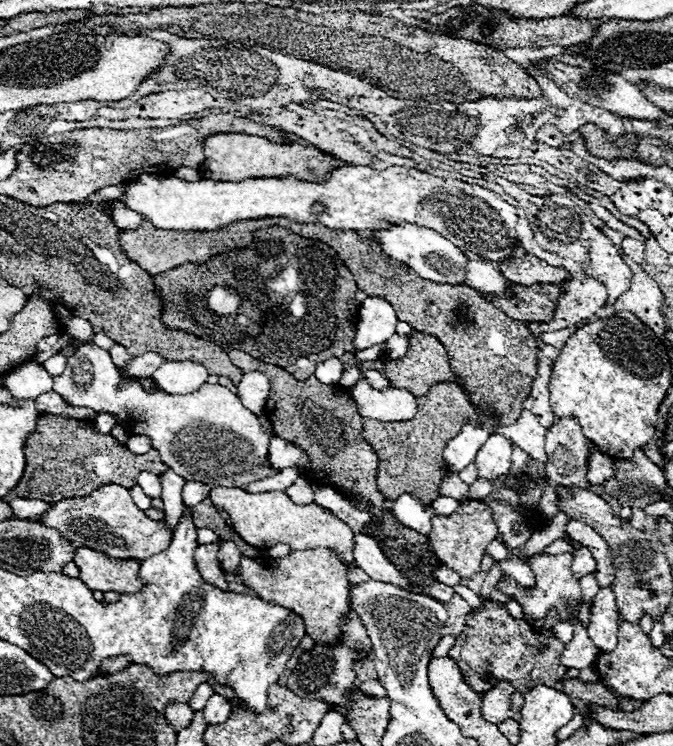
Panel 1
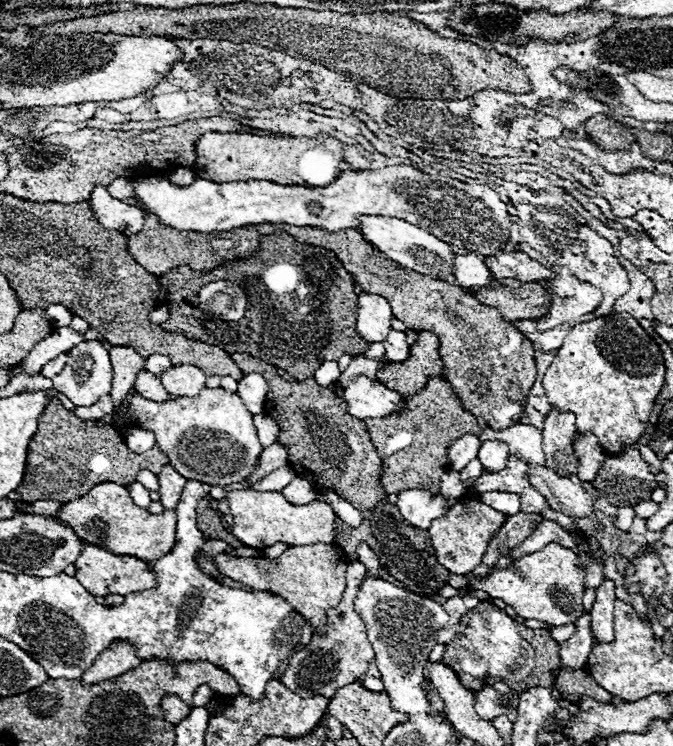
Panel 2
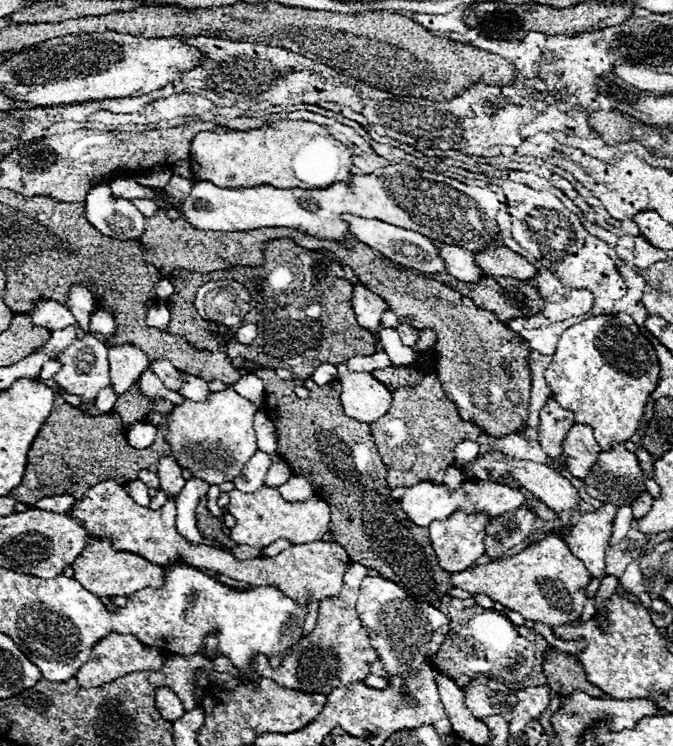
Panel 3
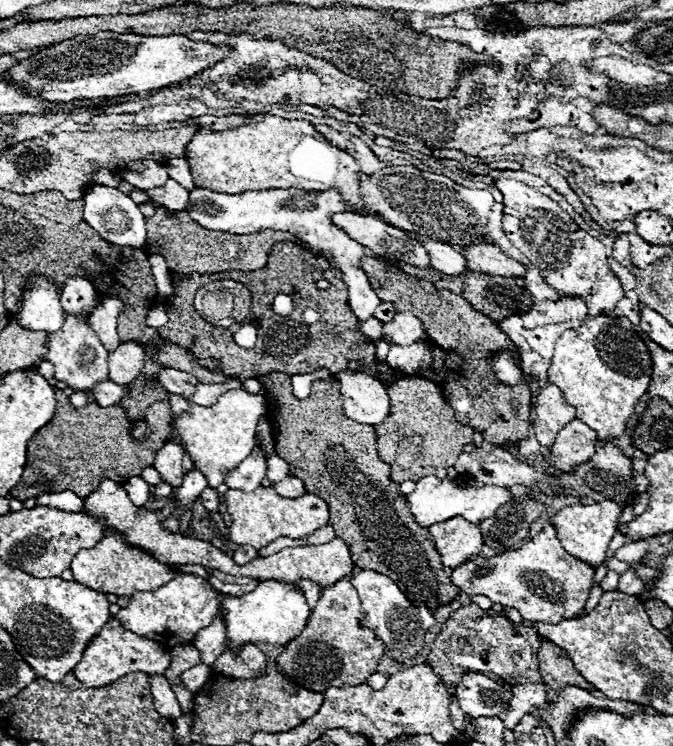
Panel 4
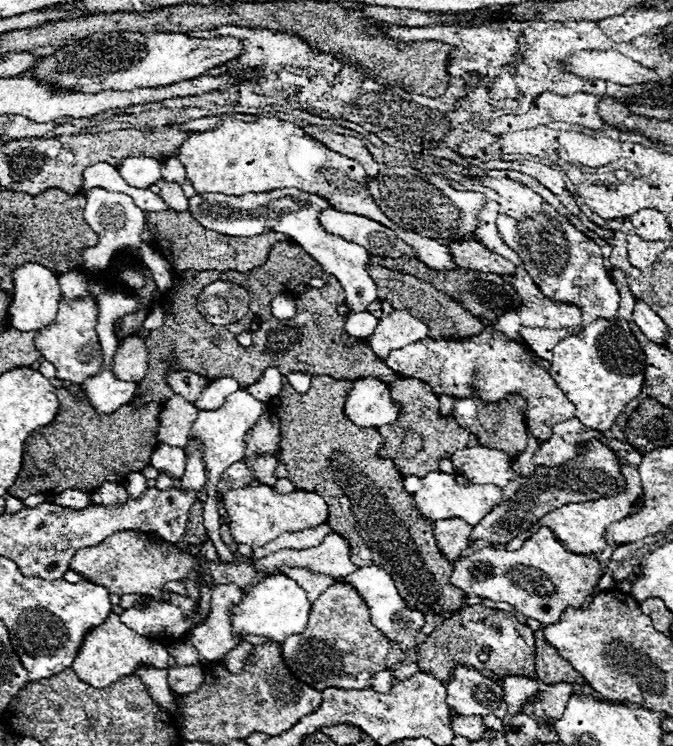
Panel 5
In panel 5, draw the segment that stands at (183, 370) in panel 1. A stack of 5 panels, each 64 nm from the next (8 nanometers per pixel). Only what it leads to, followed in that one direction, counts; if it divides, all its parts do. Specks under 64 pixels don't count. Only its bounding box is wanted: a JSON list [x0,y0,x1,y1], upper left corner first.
[196,378,240,410]

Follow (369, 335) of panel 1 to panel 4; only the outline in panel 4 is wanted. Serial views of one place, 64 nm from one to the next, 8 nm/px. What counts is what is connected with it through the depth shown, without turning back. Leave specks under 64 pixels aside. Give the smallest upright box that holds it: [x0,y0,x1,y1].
[188,164,494,320]

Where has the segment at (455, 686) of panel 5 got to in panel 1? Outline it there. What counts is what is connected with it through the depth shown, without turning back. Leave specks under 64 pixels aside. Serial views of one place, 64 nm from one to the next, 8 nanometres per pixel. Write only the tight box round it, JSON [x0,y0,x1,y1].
[482,682,524,724]

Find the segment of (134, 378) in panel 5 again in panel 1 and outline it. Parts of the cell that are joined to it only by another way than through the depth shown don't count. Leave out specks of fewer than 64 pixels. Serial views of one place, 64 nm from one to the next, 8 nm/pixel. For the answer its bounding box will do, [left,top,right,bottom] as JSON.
[110,344,134,380]

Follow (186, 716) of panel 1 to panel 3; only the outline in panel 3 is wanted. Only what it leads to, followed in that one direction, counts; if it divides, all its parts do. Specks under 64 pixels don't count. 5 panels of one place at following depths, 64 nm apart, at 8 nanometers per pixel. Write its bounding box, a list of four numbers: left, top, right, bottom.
[156,686,184,720]

